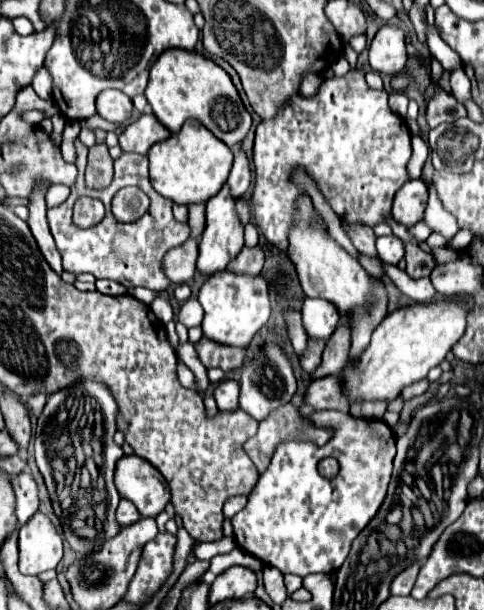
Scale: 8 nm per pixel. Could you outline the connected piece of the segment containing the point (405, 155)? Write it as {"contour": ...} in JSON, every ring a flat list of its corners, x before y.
{"contour":[[351,69,343,77,325,79,319,85,317,95,305,97,295,93,289,101,277,111,277,115,269,121,261,121,257,125,255,147,253,147,253,163,255,163,255,189,251,197,253,221,259,231,279,249,287,249,287,233,293,221,295,199,305,191,291,183,293,167,301,165,305,171,317,181,319,191,325,195,331,209,345,223,363,223,377,225,385,221,385,215,391,213,391,201,395,193,407,183,405,165,411,157,411,133,403,117,393,113,387,105,387,91,371,89,365,81,365,73,361,69]]}

